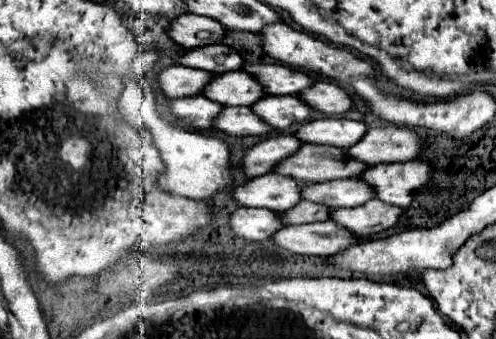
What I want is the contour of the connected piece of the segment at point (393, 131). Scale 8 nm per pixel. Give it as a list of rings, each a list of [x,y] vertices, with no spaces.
[[[386,126],[370,128],[346,154],[368,166],[382,162],[408,162],[414,160],[422,150],[420,136],[406,128]]]

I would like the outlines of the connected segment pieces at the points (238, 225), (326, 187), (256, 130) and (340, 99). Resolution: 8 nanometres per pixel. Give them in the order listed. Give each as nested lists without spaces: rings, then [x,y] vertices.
[[[236,208],[230,214],[230,228],[236,236],[246,240],[268,240],[276,228],[280,228],[280,222],[276,220],[276,212],[266,208]]]
[[[346,178],[346,180],[326,180],[316,184],[304,184],[300,188],[302,200],[310,200],[316,204],[324,204],[328,208],[352,208],[360,206],[368,200],[372,200],[372,192],[364,188],[358,180]]]
[[[222,108],[212,122],[212,128],[230,136],[262,136],[270,132],[268,124],[260,124],[250,108]]]
[[[322,80],[312,84],[310,88],[300,90],[298,98],[304,104],[308,104],[312,110],[318,110],[318,112],[330,114],[330,116],[344,114],[352,108],[352,100],[348,98],[348,94],[342,88],[338,88],[332,82],[322,82]]]

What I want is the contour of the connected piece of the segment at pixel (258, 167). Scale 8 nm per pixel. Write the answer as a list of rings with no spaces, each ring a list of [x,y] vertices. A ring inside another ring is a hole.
[[[270,136],[246,150],[242,172],[248,178],[262,176],[270,172],[280,160],[296,152],[296,148],[300,148],[300,140],[294,136]]]

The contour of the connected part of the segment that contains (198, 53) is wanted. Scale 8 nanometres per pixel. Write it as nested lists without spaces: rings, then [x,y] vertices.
[[[210,44],[210,46],[204,46],[204,48],[186,50],[184,56],[180,56],[178,64],[182,64],[182,66],[184,64],[206,64],[206,66],[200,66],[200,68],[204,68],[206,72],[212,72],[212,74],[220,74],[220,72],[230,72],[228,68],[224,70],[224,66],[234,66],[234,68],[240,70],[244,60],[230,46]]]

